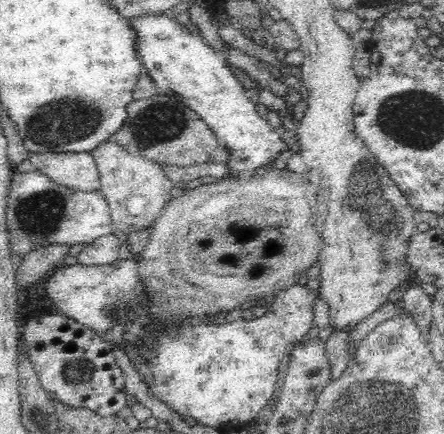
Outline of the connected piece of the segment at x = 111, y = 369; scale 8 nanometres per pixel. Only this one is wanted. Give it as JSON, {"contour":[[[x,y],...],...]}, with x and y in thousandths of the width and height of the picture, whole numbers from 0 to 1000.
{"contour":[[[131,724],[74,730],[59,742],[45,790],[47,806],[54,806],[72,832],[113,926],[144,929],[167,940],[189,938],[234,961],[266,956],[266,949],[284,935],[288,908],[279,894],[279,862],[252,813],[255,795],[196,751],[171,742],[164,733]]]}

